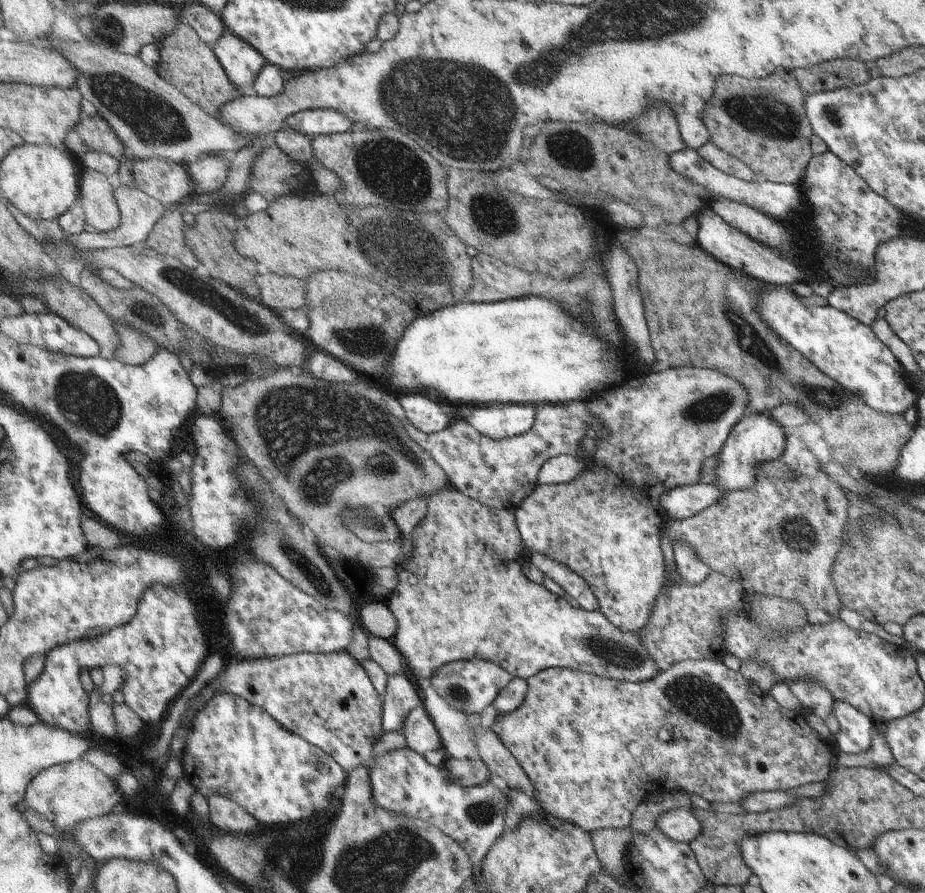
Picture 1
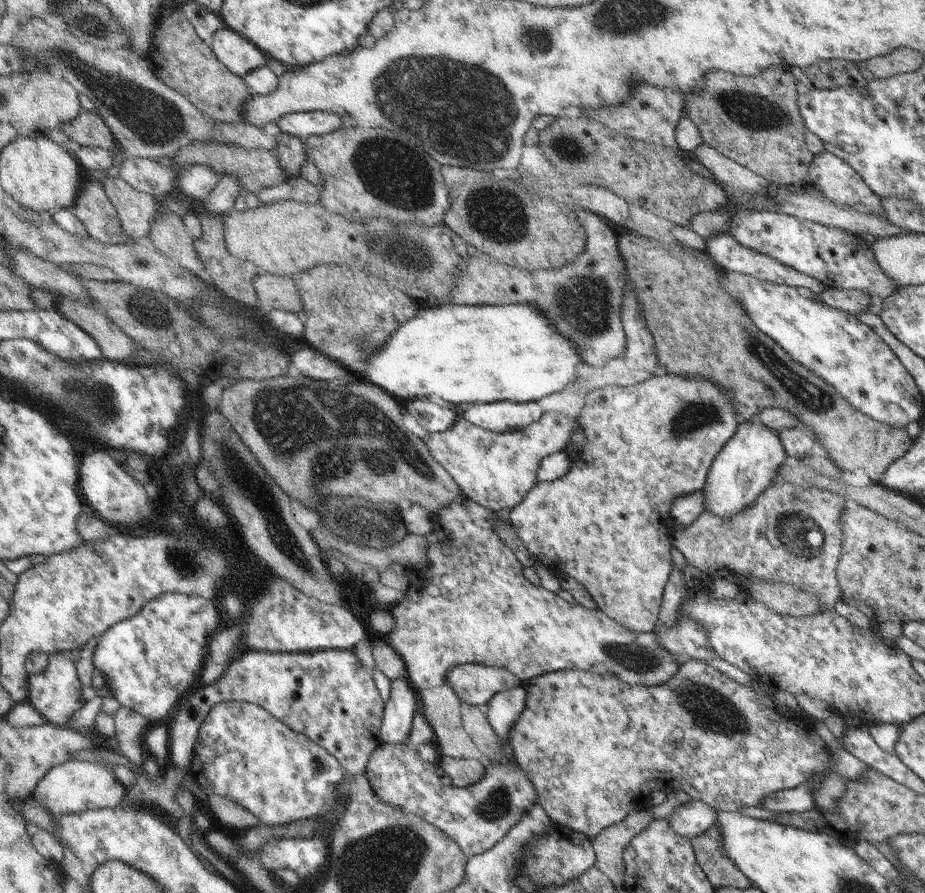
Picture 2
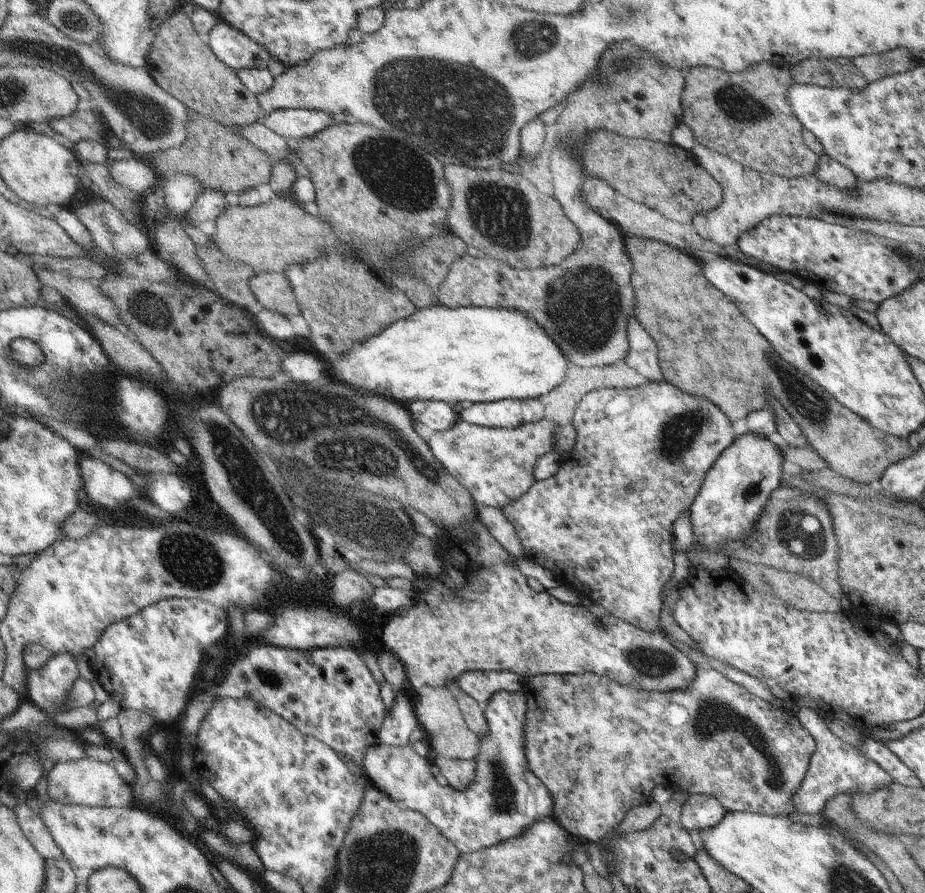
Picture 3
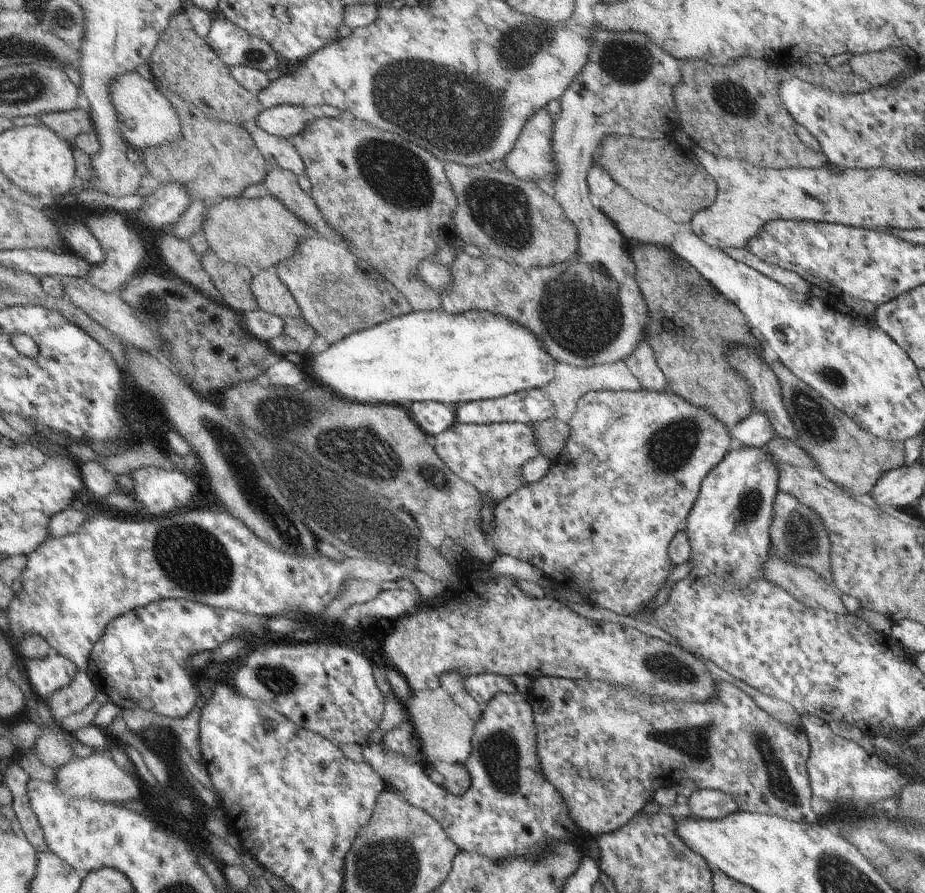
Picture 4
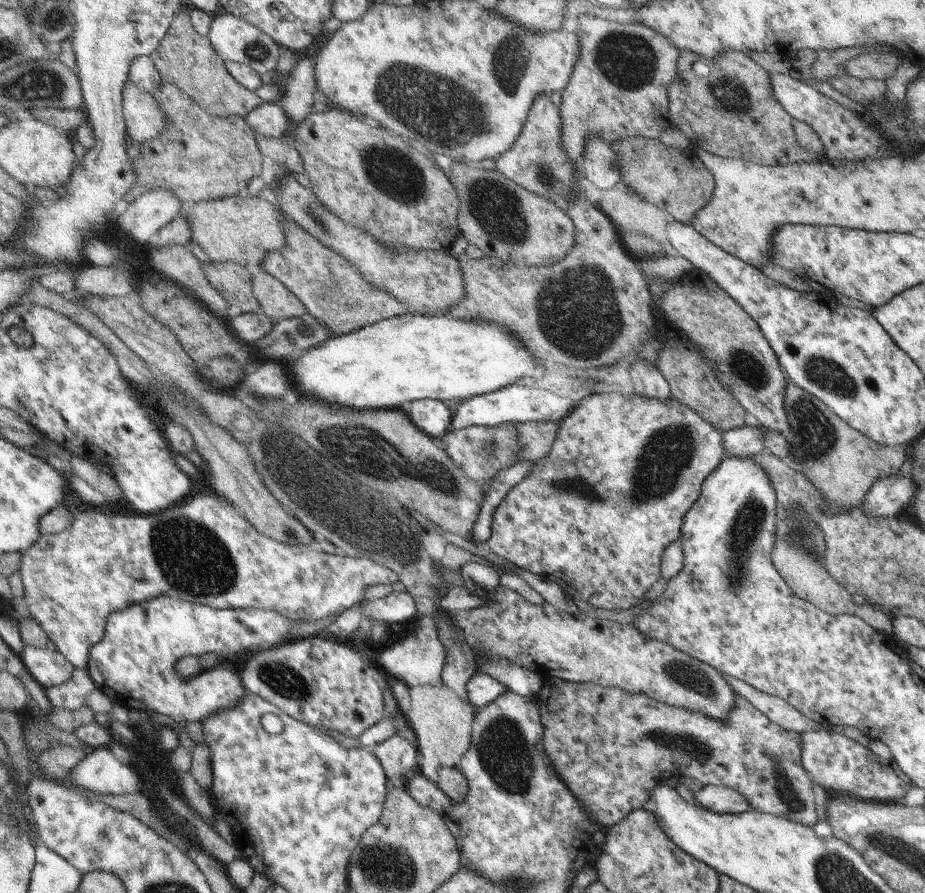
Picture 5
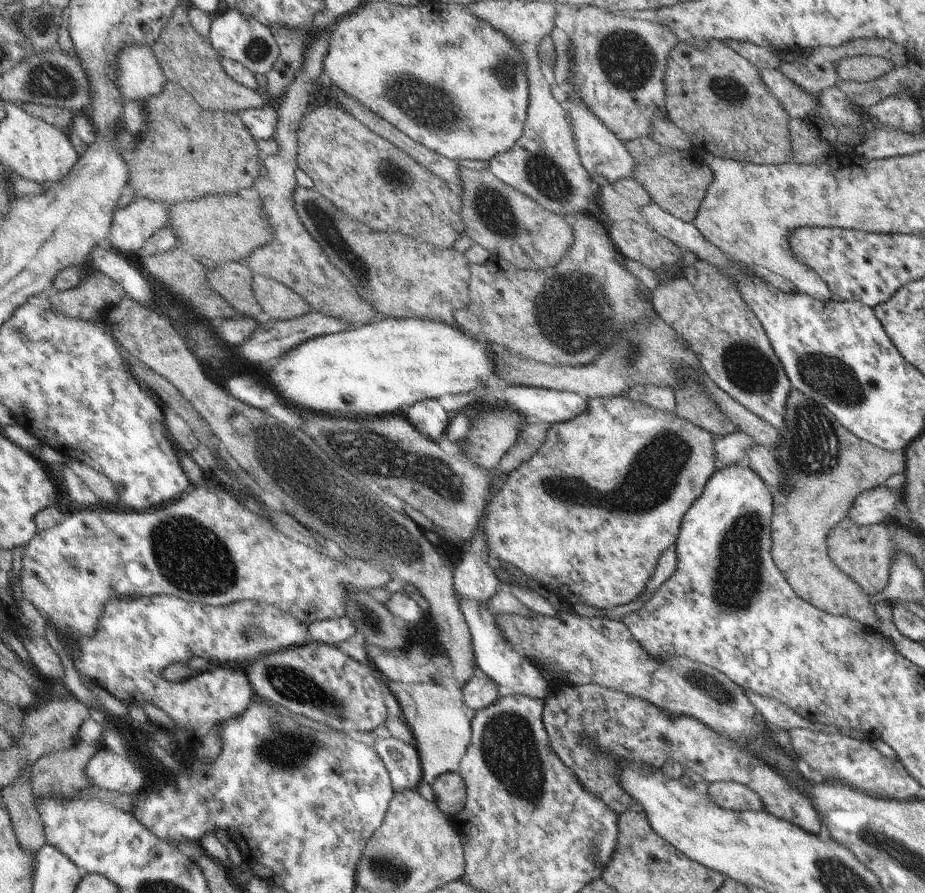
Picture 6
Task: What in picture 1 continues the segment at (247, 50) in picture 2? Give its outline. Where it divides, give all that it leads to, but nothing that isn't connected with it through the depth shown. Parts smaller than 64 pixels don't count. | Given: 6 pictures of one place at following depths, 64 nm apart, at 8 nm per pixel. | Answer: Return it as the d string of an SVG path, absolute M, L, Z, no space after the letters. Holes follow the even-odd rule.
M232 32L223 34L212 49L231 80L242 88L240 96L253 93L255 78L259 76L265 64L268 64L265 56L248 41Z

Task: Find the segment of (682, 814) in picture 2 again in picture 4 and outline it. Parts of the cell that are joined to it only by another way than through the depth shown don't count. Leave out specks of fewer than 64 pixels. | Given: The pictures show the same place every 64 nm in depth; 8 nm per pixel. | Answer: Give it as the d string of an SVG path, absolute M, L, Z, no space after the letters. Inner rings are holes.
M697 789L687 798L686 818L714 821L732 813L736 808L732 797L719 791Z

